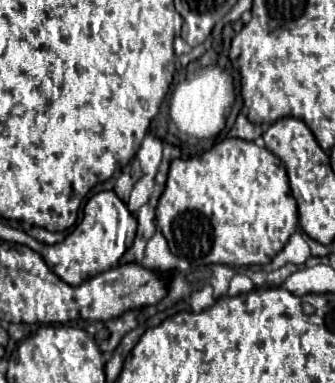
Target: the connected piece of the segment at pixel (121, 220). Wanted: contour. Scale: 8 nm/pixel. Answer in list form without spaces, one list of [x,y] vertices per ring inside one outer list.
[[[98,192],[86,202],[82,222],[62,242],[46,246],[30,238],[28,246],[34,252],[38,252],[50,266],[50,270],[58,274],[66,284],[78,286],[80,282],[116,266],[126,248],[132,244],[134,234],[136,234],[136,220],[128,212],[126,204],[114,192]]]

